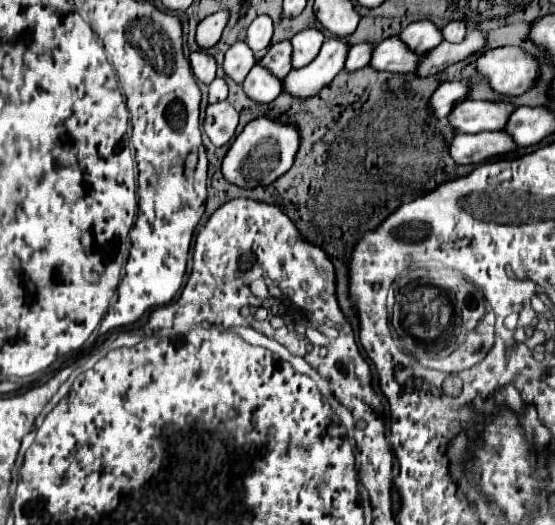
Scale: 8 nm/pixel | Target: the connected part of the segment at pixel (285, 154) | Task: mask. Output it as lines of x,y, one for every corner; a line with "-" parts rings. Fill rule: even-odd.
257,117
249,121
245,129
231,143
223,159
223,167
221,167
223,175
229,183
235,183
245,189
273,183
291,169
299,145
301,145
301,135
295,123
283,123
269,117

